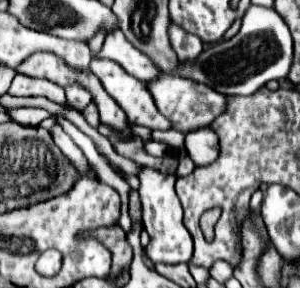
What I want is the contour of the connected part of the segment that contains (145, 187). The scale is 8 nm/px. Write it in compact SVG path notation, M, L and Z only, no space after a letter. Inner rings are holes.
M143 167L139 173L141 187L141 209L143 209L143 225L149 233L151 241L147 245L147 257L153 263L187 263L193 251L193 239L183 225L183 209L179 197L175 193L175 175L163 175L151 167Z

